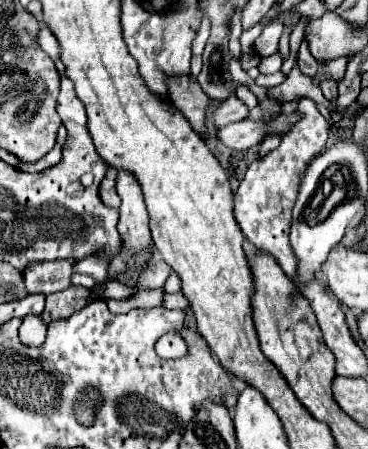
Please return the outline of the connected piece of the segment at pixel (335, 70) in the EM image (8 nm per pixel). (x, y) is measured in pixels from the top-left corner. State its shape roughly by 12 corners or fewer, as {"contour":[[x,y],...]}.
{"contour":[[347,57],[325,61],[323,75],[341,81],[347,69]]}

